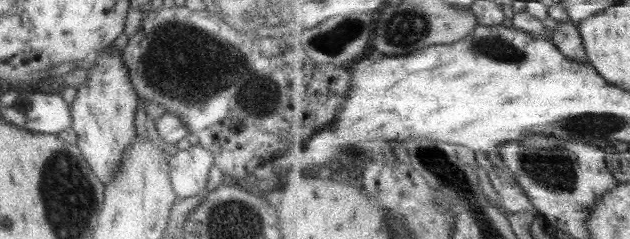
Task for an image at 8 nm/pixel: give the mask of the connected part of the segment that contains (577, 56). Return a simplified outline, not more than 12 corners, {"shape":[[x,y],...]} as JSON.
{"shape":[[571,19],[553,31],[554,41],[577,62],[590,63],[584,37]]}

